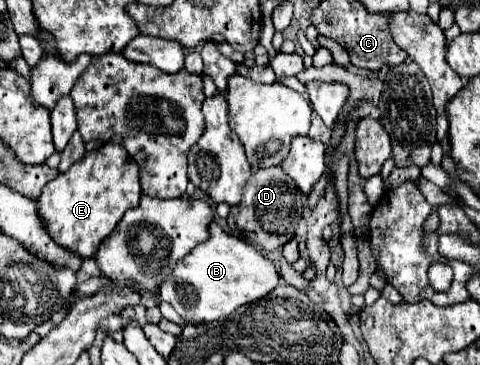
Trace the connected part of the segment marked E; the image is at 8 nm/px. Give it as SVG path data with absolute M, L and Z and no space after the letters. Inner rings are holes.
M114 136L70 166L68 172L50 180L38 198L38 208L48 224L50 236L62 248L86 258L92 256L100 242L116 228L124 212L138 206L140 196L140 166L130 158L122 138Z

